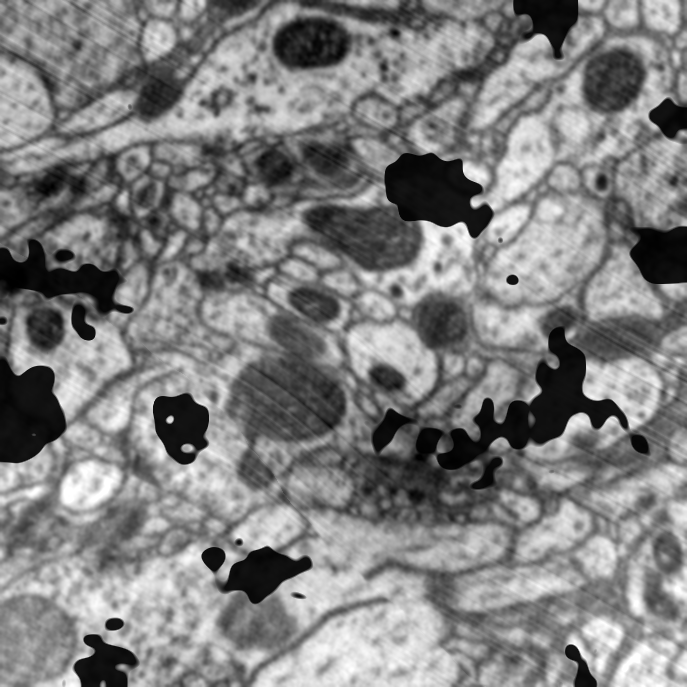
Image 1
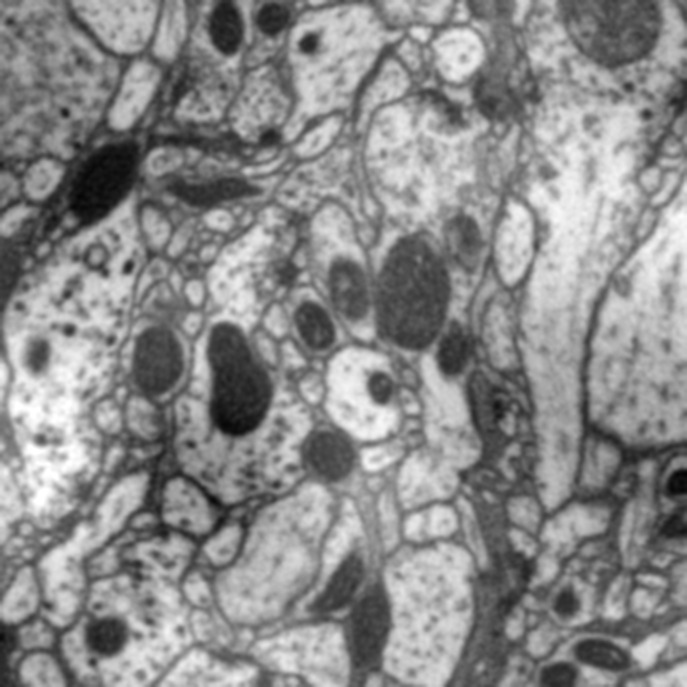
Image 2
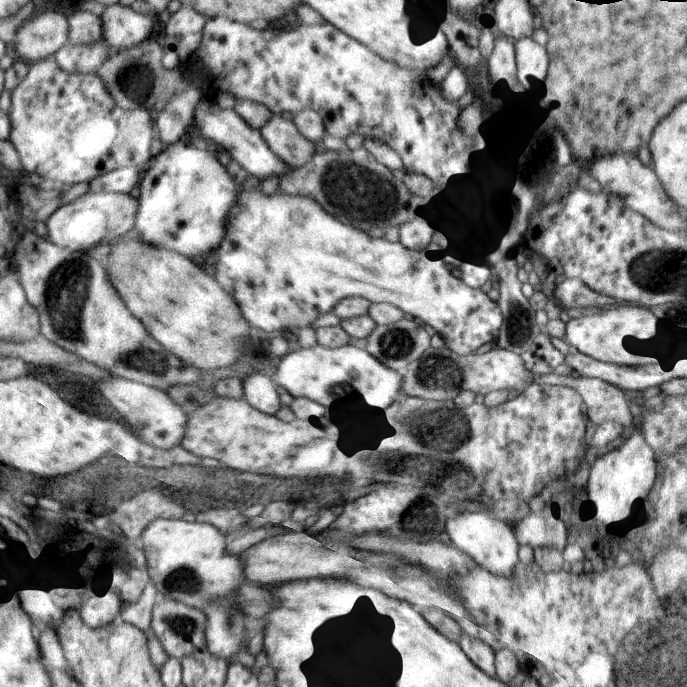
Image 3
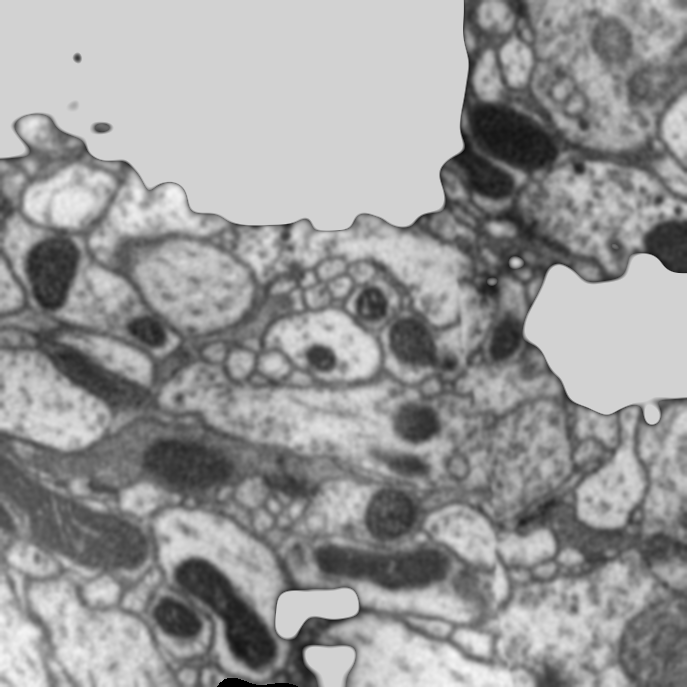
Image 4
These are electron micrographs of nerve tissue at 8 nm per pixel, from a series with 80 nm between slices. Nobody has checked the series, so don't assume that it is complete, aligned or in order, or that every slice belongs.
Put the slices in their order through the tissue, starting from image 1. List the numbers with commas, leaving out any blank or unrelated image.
1, 2, 3, 4

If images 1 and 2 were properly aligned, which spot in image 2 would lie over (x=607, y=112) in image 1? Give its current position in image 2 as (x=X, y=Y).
(x=136, y=628)

